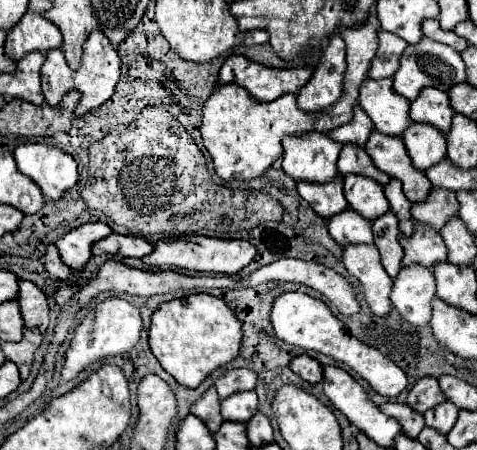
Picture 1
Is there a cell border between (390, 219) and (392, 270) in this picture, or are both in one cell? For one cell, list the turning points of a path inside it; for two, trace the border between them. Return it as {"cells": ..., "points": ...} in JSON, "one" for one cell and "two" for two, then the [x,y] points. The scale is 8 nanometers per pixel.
{"cells":"one","points":[[392,245]]}

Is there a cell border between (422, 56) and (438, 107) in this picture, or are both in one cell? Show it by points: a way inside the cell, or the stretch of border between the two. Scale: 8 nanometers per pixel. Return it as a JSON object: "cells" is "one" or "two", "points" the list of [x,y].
{"cells":"two","points":[[411,101],[415,100],[415,98],[417,98],[417,96],[419,96],[419,94],[425,88],[438,88],[440,91],[448,93]]}

